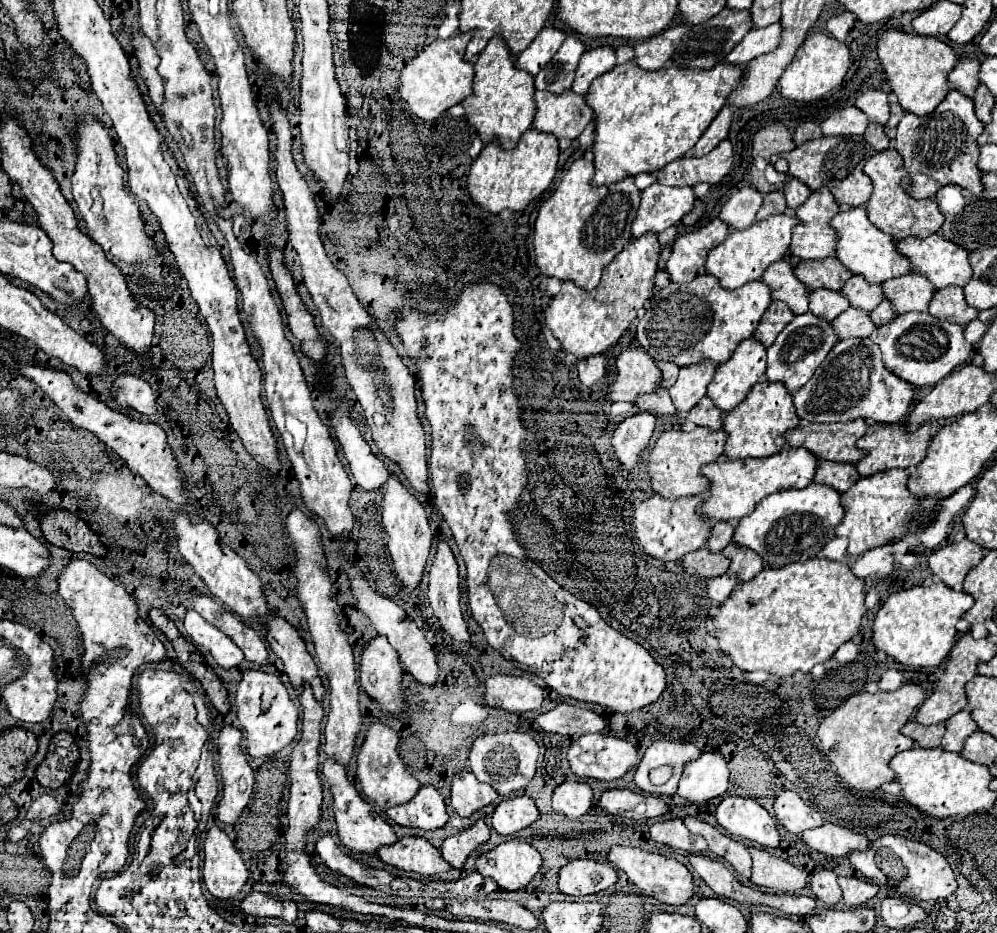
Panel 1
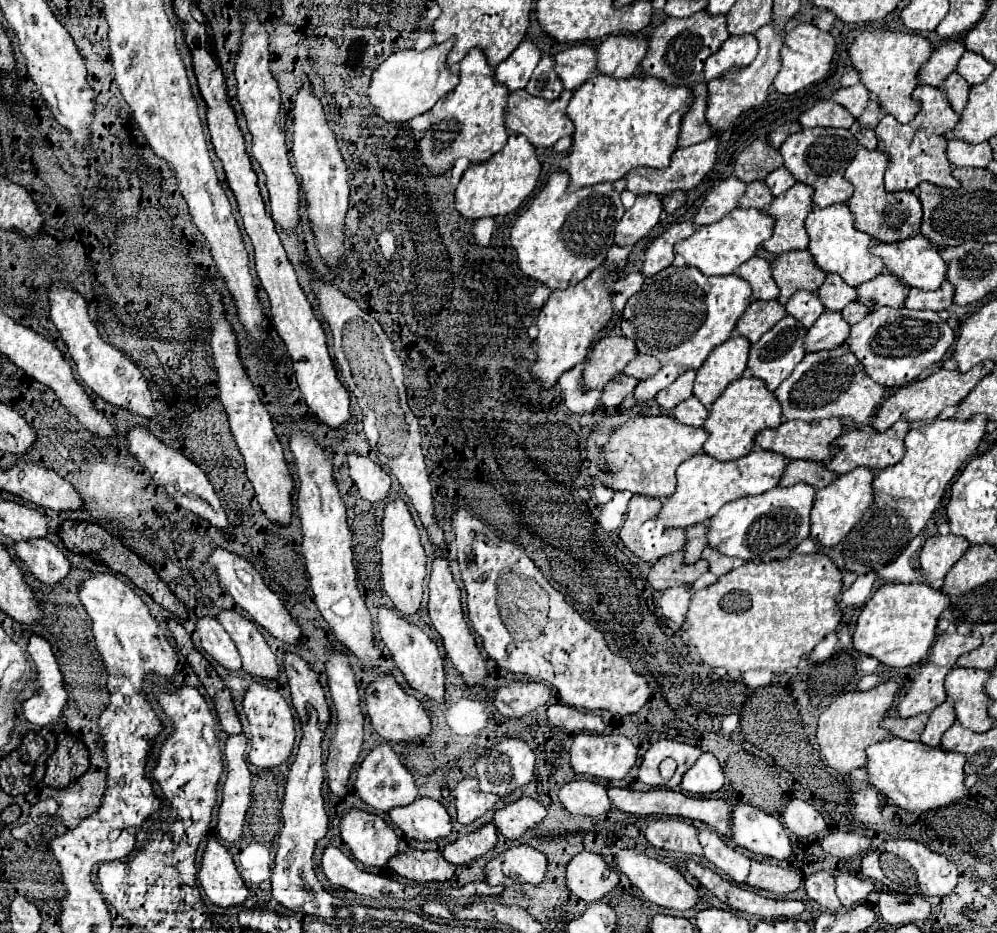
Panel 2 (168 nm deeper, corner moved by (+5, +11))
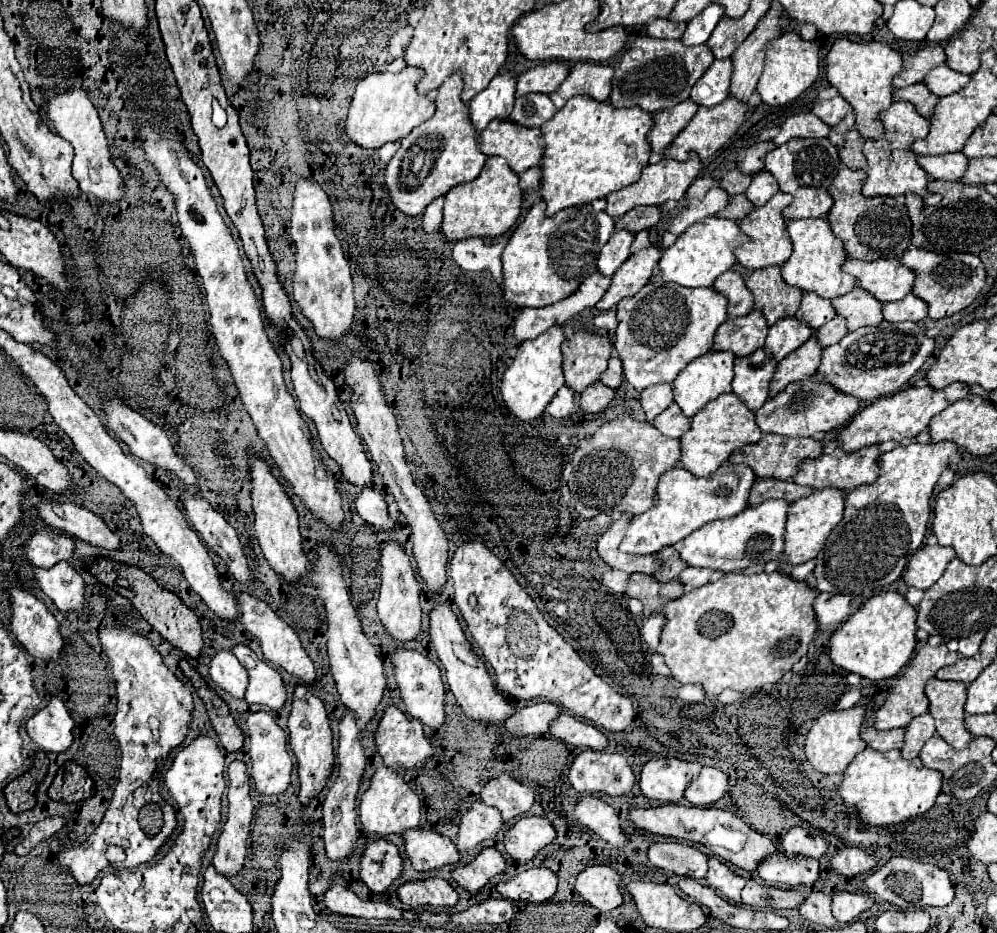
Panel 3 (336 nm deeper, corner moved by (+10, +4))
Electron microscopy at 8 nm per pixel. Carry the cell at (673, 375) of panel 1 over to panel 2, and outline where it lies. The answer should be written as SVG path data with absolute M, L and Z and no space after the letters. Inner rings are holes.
M637 354L637 358L633 358L625 368L623 368L623 374L627 374L627 376L633 376L633 378L637 378L637 380L641 380L641 378L647 378L647 376L651 376L651 374L655 374L657 372L657 358L649 358L649 356L639 356Z

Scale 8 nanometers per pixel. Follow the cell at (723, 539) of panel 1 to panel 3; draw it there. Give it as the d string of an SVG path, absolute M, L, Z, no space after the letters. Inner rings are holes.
M668 547L668 549L662 549L660 551L660 557L664 559L664 563L666 563L666 567L662 569L662 571L656 571L654 573L654 577L658 579L658 581L662 581L662 583L666 583L666 581L672 581L672 579L678 579L678 575L684 571L684 561L680 561L680 555L678 555L678 549L676 547Z

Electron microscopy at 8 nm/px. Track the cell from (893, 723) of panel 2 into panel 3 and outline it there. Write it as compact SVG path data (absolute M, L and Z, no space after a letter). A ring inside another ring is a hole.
M868 727L862 731L862 739L868 743L868 747L878 751L892 751L900 749L904 743L904 729L892 729L892 731L880 731L876 727Z

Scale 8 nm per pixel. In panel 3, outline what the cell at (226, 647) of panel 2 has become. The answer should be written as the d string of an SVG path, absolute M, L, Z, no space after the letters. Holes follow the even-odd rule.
M218 649L210 661L210 677L212 681L226 689L232 697L244 697L248 685L248 673L240 665L240 661L228 649Z

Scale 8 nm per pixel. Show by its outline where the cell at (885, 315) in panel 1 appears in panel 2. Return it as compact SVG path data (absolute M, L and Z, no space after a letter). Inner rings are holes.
M853 302L853 304L849 304L849 306L845 306L845 308L841 310L841 316L843 316L845 322L849 322L849 324L857 324L857 322L863 320L867 314L869 314L869 308L861 306L861 302Z

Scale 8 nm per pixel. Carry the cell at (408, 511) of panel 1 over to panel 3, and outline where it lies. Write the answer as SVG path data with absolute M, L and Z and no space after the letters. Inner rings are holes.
M396 539L384 541L384 549L380 549L380 599L378 599L378 615L384 623L386 631L400 639L410 641L420 631L420 585L410 565L410 557L404 551L404 545Z

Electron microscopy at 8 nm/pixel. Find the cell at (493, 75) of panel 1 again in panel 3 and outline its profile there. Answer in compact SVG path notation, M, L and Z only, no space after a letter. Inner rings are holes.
M454 73L444 81L436 95L436 113L402 139L402 147L386 167L384 181L390 191L390 201L408 215L422 213L434 197L446 195L452 187L476 179L488 159L480 153L480 133L472 125L468 105L460 97L462 89L462 73Z

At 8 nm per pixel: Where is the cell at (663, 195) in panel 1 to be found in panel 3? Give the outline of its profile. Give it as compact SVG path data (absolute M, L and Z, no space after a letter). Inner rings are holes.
M628 229L616 231L610 241L602 247L598 257L598 271L604 275L612 275L630 255L630 245L634 241L634 233Z

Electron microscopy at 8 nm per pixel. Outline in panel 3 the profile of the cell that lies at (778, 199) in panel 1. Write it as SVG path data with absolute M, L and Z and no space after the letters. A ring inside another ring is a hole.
M736 195L736 197L730 197L730 203L716 215L724 219L732 219L732 221L742 221L752 209L754 205L748 201L746 195Z

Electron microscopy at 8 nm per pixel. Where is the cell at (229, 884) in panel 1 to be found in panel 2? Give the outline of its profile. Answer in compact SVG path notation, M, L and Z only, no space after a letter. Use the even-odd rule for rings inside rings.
M209 838L207 842L199 870L199 882L207 898L221 908L243 906L249 896L249 890L243 884L229 850L221 846L217 838Z

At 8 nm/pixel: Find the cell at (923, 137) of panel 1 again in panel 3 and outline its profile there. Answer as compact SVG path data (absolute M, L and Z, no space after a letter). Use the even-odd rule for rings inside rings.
M894 101L888 111L880 115L886 135L882 139L868 139L864 143L864 157L868 161L868 179L862 187L864 197L876 197L876 195L906 195L906 193L916 193L924 199L924 207L938 205L942 197L938 193L928 193L928 173L920 169L916 161L916 153L912 153L912 143L918 137L928 137L928 119L920 117L916 113L916 105L908 105L908 101Z

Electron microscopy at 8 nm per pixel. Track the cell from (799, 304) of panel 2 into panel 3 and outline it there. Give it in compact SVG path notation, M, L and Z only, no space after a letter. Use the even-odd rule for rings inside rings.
M782 317L776 325L770 327L766 337L766 351L776 359L784 359L788 353L806 343L812 335L812 329L798 321L798 317Z

